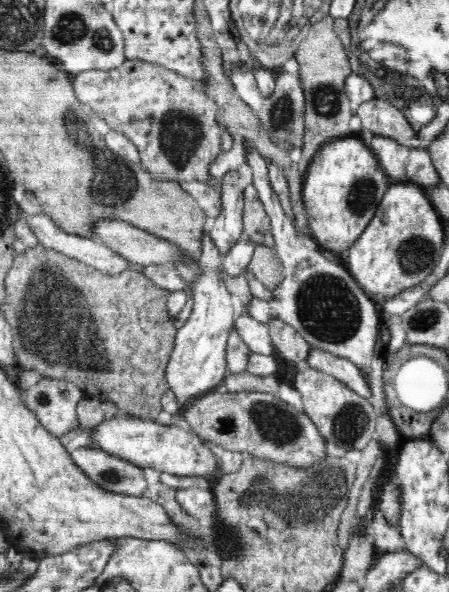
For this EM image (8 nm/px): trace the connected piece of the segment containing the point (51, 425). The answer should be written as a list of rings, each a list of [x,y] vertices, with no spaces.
[[[47,378],[24,393],[25,405],[55,438],[79,427],[77,405],[83,392],[75,383]]]

